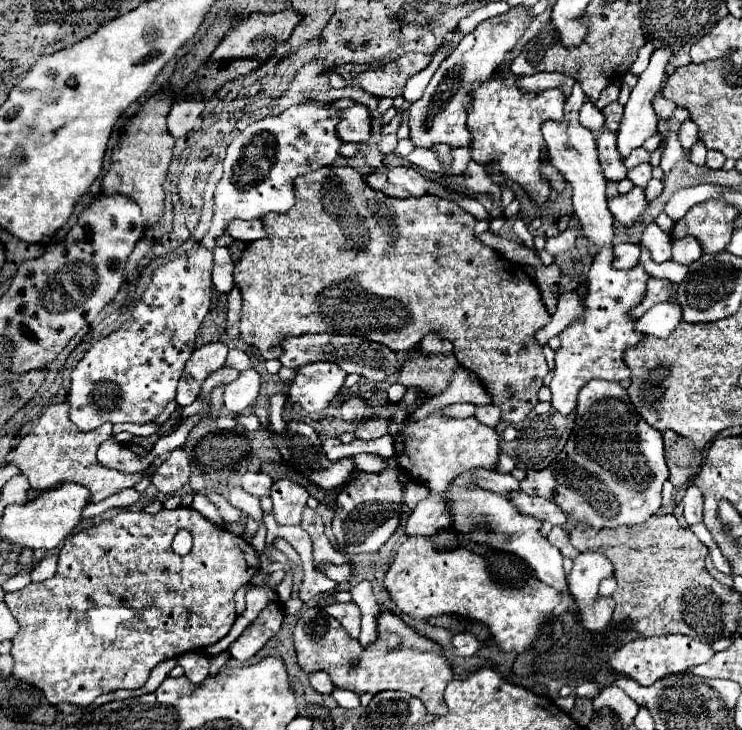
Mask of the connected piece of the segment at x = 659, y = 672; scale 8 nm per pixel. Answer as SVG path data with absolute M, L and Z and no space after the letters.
M675 634L675 636L659 636L659 638L637 638L629 644L625 644L623 648L619 648L609 664L613 670L617 670L619 674L631 676L635 678L639 684L649 686L653 684L657 678L667 676L669 672L685 672L697 664L703 664L707 660L711 660L715 656L715 648L711 646L711 642L703 642L703 640L695 640L691 636L683 636L683 634Z

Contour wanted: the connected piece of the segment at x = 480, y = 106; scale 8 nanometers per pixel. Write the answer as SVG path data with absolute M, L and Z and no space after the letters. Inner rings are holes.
M515 74L493 76L489 82L479 84L473 90L473 106L469 108L467 126L473 134L473 160L479 164L497 164L497 168L511 180L519 182L535 202L545 202L551 194L551 186L539 174L537 160L547 148L541 136L541 122L563 120L566 97L559 88L539 94L525 94L515 86ZM525 100L525 108L523 108Z

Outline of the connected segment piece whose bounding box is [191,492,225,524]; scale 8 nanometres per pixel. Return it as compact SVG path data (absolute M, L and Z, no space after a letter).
M201 492L193 496L191 508L197 510L201 516L205 516L205 518L207 518L209 522L213 522L213 524L225 524L225 520L223 520L221 514L219 514L219 508L217 508L213 502L209 502L207 496L201 494Z

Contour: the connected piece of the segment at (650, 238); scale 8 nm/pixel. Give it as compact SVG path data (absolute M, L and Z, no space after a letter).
M655 222L645 226L641 244L649 250L649 254L655 262L665 262L671 258L671 240Z

